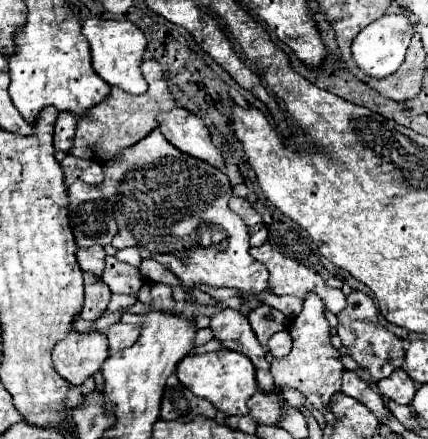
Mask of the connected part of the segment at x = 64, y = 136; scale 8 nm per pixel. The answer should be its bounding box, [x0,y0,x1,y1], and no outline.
[53,113,77,151]

